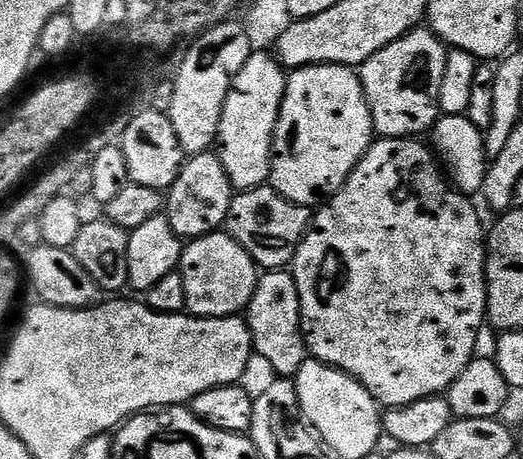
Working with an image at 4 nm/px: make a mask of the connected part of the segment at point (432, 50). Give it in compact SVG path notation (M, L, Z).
M418 26L359 65L363 94L378 137L404 140L424 137L424 132L432 133L439 119L439 90L448 57L442 40L428 27Z

